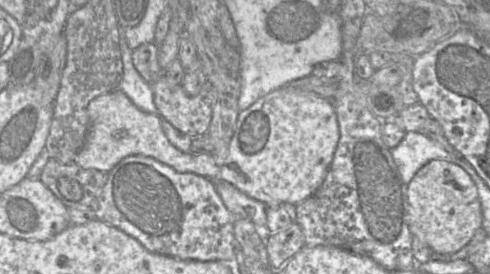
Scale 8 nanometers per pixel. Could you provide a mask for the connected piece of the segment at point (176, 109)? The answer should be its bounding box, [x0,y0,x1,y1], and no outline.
[151,72,217,136]

